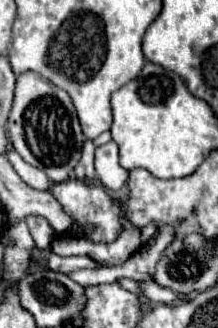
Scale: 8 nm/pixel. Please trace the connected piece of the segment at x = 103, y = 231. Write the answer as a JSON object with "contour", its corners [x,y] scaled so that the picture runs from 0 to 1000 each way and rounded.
{"contour":[[[317,546],[252,558],[234,588],[280,631],[353,668],[353,680],[427,680],[445,692],[445,704],[408,723],[417,735],[518,735],[537,723],[564,643],[463,564]]]}

